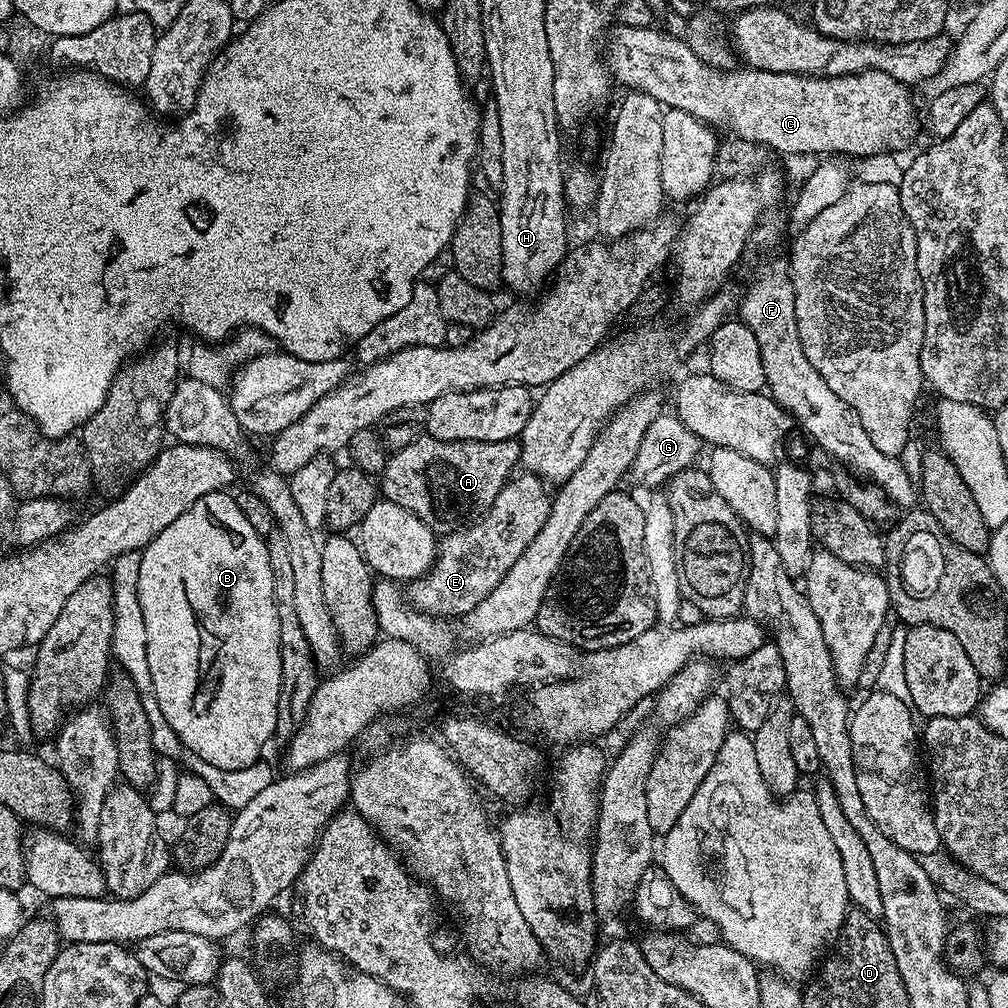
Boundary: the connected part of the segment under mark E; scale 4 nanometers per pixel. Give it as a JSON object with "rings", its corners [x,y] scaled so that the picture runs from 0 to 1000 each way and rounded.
{"rings":[[[509,471],[494,490],[492,501],[477,515],[449,523],[436,533],[428,563],[413,575],[404,576],[405,598],[425,611],[460,612],[498,577],[503,566],[518,554],[522,542],[530,538],[546,510],[548,493],[545,481],[534,472]]]}

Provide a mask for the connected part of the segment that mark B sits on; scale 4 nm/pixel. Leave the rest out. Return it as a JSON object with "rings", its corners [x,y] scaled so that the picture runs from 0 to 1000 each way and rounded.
{"rings":[[[220,487],[209,488],[200,494],[196,494],[183,510],[177,514],[173,514],[173,518],[169,518],[169,522],[165,522],[165,524],[161,526],[161,530],[157,530],[141,545],[140,562],[137,565],[137,597],[141,597],[141,614],[145,617],[145,654],[149,657],[151,689],[154,690],[157,696],[157,704],[161,704],[161,712],[165,712],[165,716],[169,716],[173,728],[177,728],[177,732],[183,737],[183,741],[186,742],[187,745],[196,748],[196,752],[208,756],[208,760],[216,760],[220,764],[240,764],[244,760],[248,760],[252,755],[259,753],[259,751],[263,749],[262,741],[265,740],[266,733],[271,733],[271,731],[274,730],[274,717],[276,716],[276,708],[278,707],[278,688],[282,681],[280,677],[280,661],[278,660],[278,656],[280,655],[280,649],[278,648],[278,614],[276,613],[276,601],[272,593],[272,573],[268,565],[266,541],[263,533],[257,532],[252,526],[252,522],[248,522],[248,518],[244,518],[244,510],[240,510],[240,506],[236,506],[233,491],[227,490],[225,487]]]}

